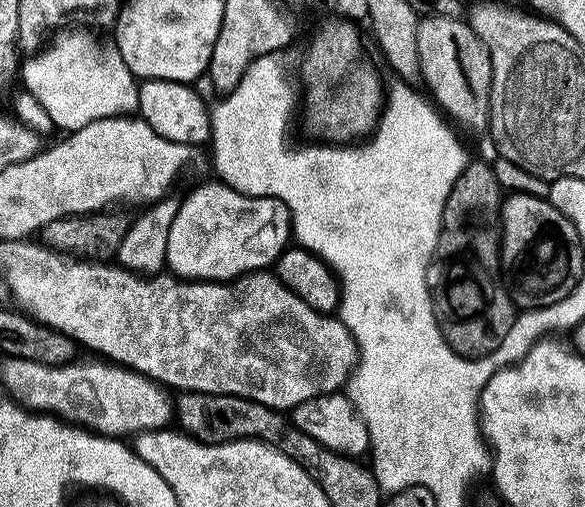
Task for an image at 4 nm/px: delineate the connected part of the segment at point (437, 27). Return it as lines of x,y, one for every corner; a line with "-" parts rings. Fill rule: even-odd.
423,16
418,25
418,65
420,79
428,86
431,102
449,120
457,119
472,131
488,131
492,80
490,55
469,23
463,18

